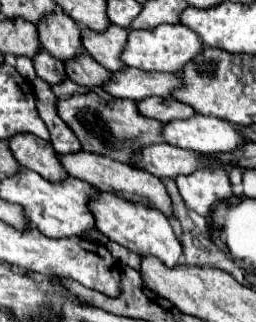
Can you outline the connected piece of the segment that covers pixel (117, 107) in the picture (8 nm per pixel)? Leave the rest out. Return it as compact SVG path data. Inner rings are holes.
M95 92L87 94L73 94L69 100L59 100L57 104L59 116L65 120L65 124L75 132L79 138L83 150L103 154L113 160L121 160L125 164L139 164L139 150L151 144L165 142L163 140L163 122L157 122L153 118L143 118L137 104L131 100L115 100L105 102Z

